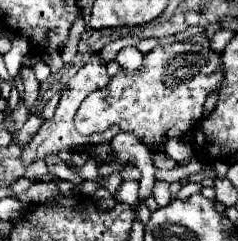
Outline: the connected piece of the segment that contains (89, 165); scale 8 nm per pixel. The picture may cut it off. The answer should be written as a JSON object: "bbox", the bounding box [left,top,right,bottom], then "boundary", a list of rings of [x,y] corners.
{"bbox":[70,157,100,182],"boundary":[[[92,157],[87,160],[82,168],[70,167],[70,170],[76,172],[76,174],[82,176],[85,180],[95,180],[99,182],[100,176],[98,176],[97,163]]]}

